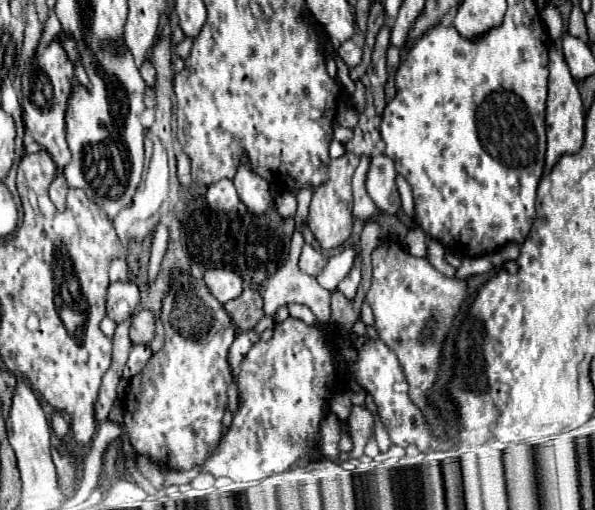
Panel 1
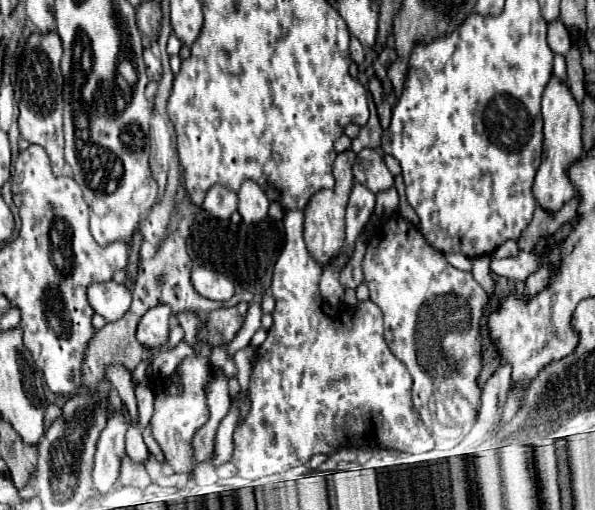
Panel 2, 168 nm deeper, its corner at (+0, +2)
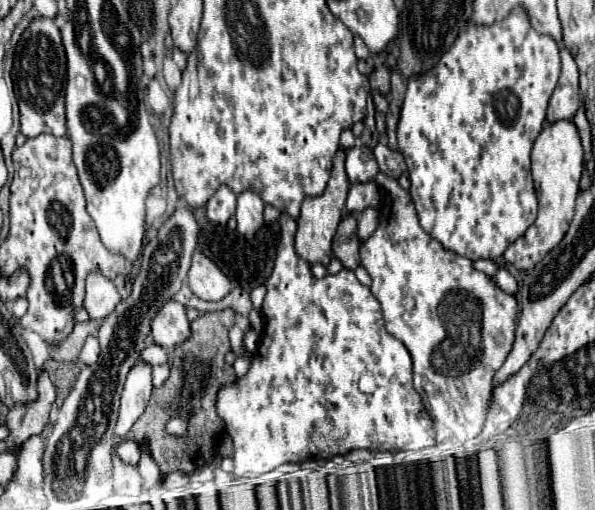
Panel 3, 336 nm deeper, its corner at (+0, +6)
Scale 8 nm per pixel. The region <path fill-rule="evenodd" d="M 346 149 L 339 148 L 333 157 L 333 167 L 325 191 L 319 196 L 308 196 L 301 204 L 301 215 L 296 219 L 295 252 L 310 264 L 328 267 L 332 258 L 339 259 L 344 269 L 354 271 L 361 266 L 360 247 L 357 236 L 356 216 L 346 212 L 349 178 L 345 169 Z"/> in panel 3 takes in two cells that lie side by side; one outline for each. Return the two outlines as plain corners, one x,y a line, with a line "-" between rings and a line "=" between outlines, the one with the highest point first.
339,148
333,157
333,167
325,191
319,196
308,196
301,204
301,215
296,219
295,252
310,264
321,264
326,268
334,256
333,239
337,227
341,224
346,212
346,199
349,191
349,178
345,169
346,149
=
347,213
337,227
332,246
333,257
341,261
344,269
351,271
361,266
360,247
362,241
357,236
357,225
356,216

